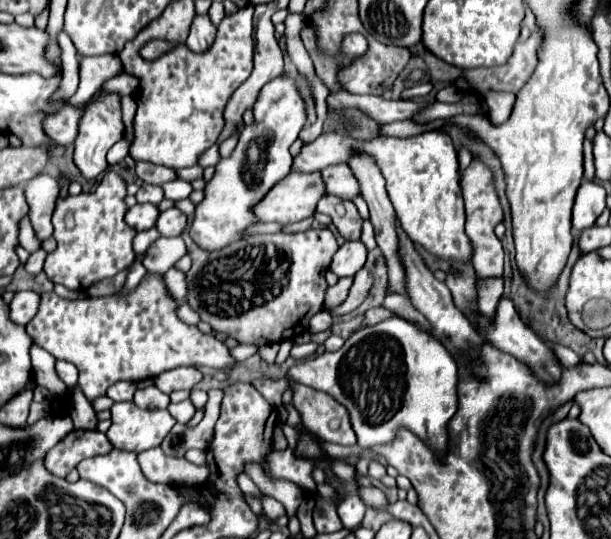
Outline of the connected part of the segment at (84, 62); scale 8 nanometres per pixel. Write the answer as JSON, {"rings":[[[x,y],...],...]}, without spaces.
{"rings":[[[98,55],[98,57],[82,57],[80,59],[80,85],[76,93],[68,99],[72,107],[84,107],[96,89],[122,71],[122,63],[118,55]]]}

